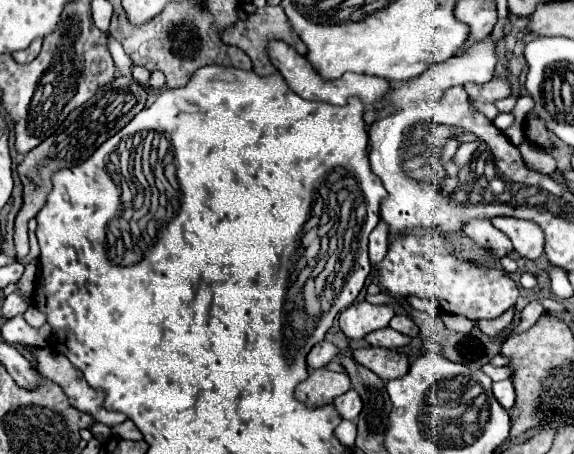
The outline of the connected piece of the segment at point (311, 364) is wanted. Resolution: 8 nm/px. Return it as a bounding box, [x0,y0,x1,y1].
[308,340,340,368]

